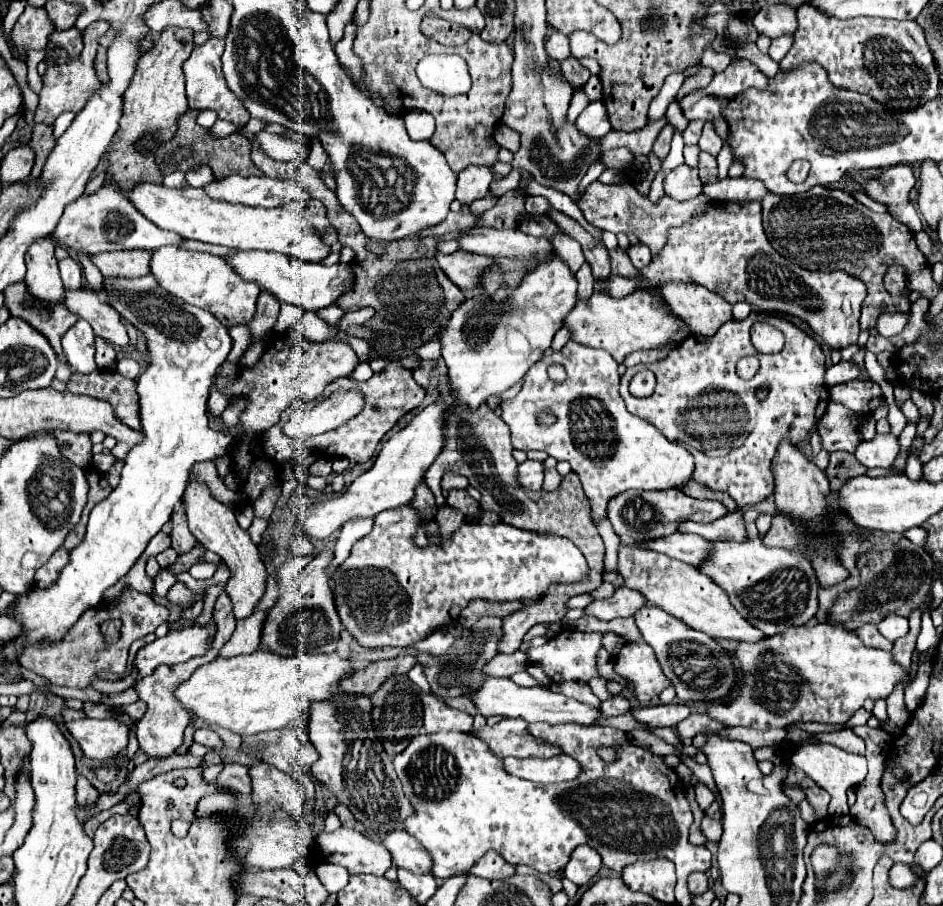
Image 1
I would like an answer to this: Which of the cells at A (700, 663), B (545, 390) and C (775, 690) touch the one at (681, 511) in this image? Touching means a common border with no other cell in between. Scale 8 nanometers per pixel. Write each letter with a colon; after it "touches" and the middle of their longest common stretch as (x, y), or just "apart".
A: apart
B: touches (638, 489)
C: apart

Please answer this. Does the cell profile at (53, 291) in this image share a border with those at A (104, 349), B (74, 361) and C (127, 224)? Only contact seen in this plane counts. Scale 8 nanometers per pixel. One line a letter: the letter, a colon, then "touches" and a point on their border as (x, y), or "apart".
A: apart
B: apart
C: touches (53, 239)

